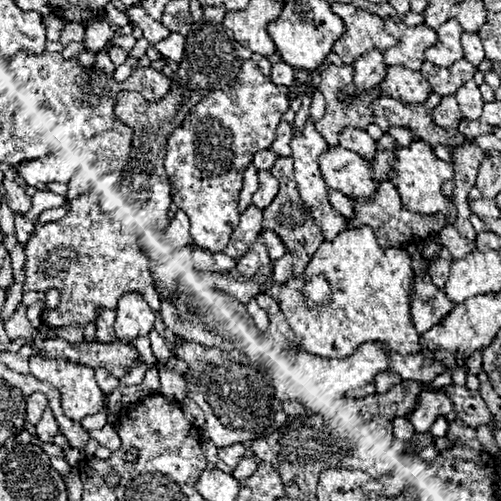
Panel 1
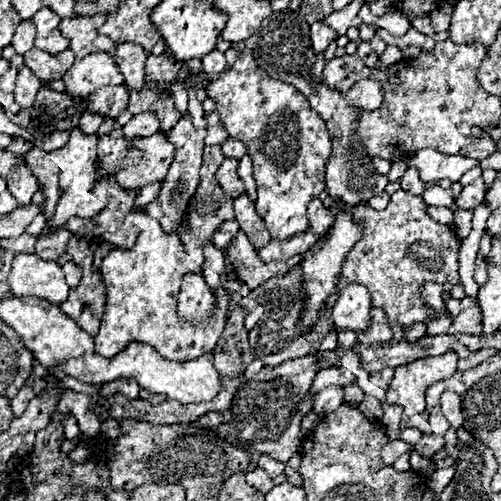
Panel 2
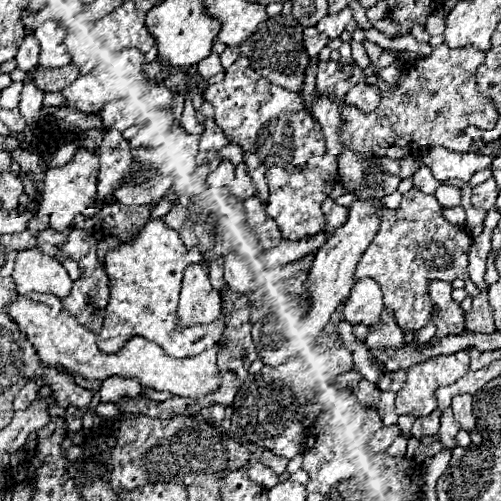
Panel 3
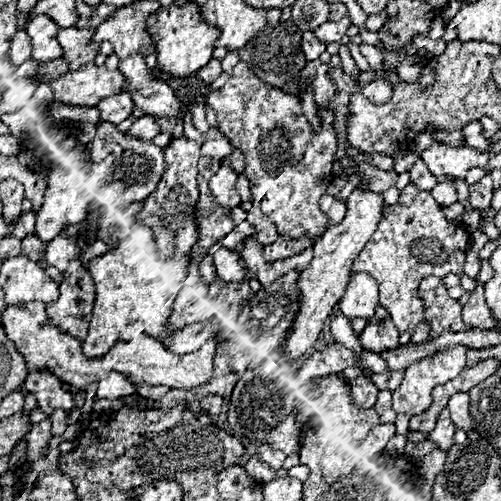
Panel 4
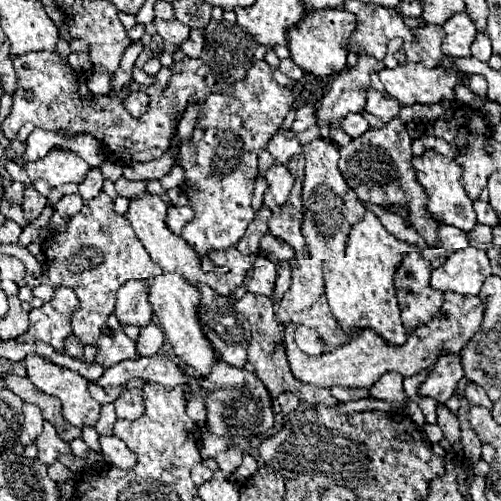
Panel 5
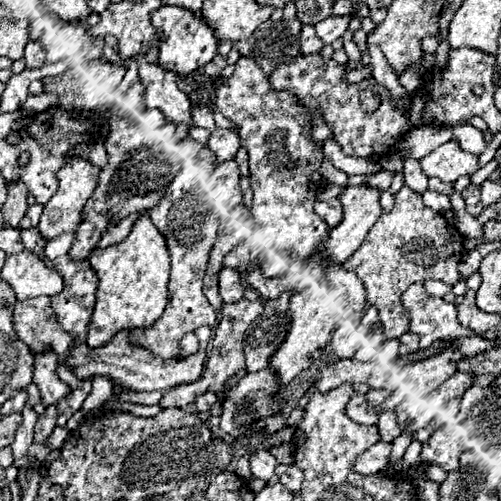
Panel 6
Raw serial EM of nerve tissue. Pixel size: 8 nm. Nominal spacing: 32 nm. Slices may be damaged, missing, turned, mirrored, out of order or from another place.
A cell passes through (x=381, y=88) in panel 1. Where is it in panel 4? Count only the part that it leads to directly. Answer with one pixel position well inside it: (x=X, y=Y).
(x=86, y=86)

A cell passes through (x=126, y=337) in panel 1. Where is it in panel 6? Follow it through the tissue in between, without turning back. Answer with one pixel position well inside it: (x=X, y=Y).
(x=347, y=303)

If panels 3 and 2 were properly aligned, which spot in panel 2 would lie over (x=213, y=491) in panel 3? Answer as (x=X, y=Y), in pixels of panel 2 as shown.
(x=209, y=494)

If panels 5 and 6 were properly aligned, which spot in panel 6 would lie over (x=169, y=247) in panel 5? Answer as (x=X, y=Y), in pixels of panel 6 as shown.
(x=337, y=242)

